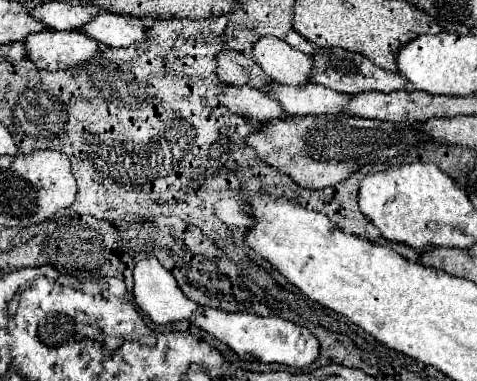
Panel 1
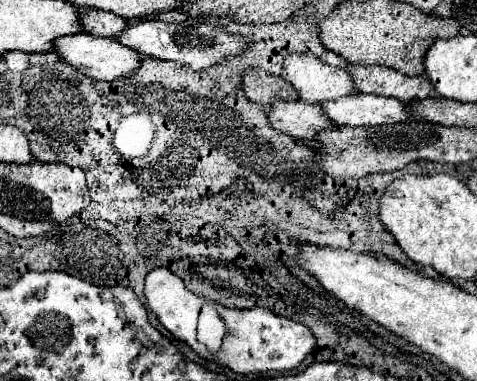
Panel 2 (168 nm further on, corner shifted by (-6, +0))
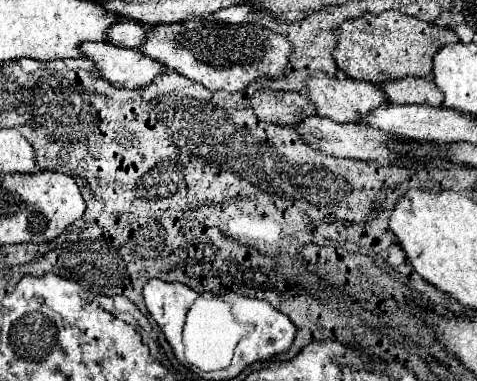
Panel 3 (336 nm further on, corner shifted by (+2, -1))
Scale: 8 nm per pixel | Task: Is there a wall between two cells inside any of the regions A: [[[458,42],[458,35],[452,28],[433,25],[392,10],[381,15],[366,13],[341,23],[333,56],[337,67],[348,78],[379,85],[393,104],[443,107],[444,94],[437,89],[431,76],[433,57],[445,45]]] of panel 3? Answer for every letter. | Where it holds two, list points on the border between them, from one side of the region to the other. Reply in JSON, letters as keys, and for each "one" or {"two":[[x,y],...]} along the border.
{"A":{"two":[[430,76],[409,75],[387,80],[379,85]]}}

